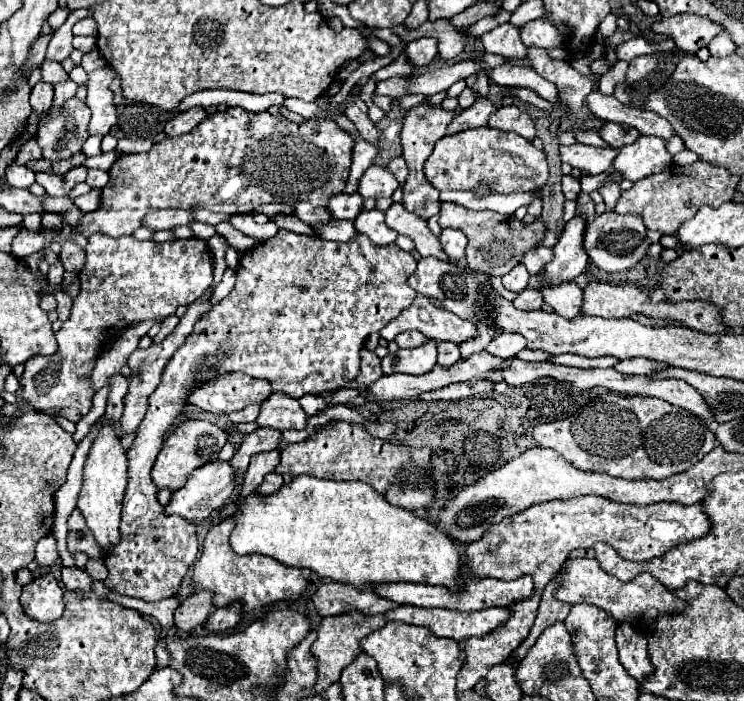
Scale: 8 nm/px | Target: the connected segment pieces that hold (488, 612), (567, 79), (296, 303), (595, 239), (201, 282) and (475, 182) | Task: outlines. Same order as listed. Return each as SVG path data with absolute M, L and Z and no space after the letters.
M400 605L396 609L386 611L388 621L400 621L400 623L408 623L408 625L428 627L436 637L448 637L448 639L456 639L456 641L470 639L470 637L484 637L490 631L494 631L494 627L502 625L508 617L510 617L510 611L502 609L502 607L464 613L464 611L450 611L450 609L422 609L422 607L414 607L414 605Z
M528 47L528 61L532 61L532 67L538 75L544 79L556 83L560 91L560 99L566 105L566 109L572 113L572 121L576 127L582 129L600 129L604 123L602 119L594 117L586 107L584 99L588 91L600 81L600 75L582 75L578 73L570 63L566 61L554 61L546 49L540 47Z
M280 229L274 237L270 237L268 241L260 243L256 249L250 249L246 251L242 257L240 257L240 263L238 263L238 283L234 287L234 291L224 297L220 303L216 303L212 307L210 313L206 313L196 325L194 325L194 331L188 335L186 343L172 355L170 363L166 365L164 373L162 373L162 383L158 385L158 389L150 395L150 407L148 407L148 413L144 417L144 421L140 423L138 427L138 433L136 433L136 439L132 443L132 447L128 449L128 485L126 485L126 495L122 499L122 521L120 521L120 531L122 531L122 539L114 545L114 549L110 549L106 555L104 555L104 565L108 567L108 577L104 579L104 585L110 589L110 591L116 591L120 595L128 595L128 597L136 597L136 599L142 599L142 601L160 601L160 599L166 599L166 597L172 597L178 593L180 589L180 583L184 579L184 575L188 573L188 567L194 563L196 555L198 555L198 543L196 543L196 527L192 523L188 523L185 519L178 515L166 515L164 513L164 507L158 503L156 499L156 491L158 487L154 487L154 481L150 477L150 471L152 471L152 465L156 461L156 455L162 447L162 441L164 441L164 435L166 431L170 429L170 425L174 423L174 419L182 413L182 407L186 405L186 399L190 395L190 391L200 385L202 381L206 379L212 379L216 375L224 375L224 373L246 373L250 377L262 377L262 379L268 379L272 383L272 391L282 391L294 399L300 399L302 395L306 393L314 393L314 395L330 395L342 387L346 387L346 383L354 381L354 377L358 375L358 365L360 365L360 349L364 347L364 341L368 339L370 333L374 331L380 331L382 327L386 327L394 317L398 317L402 313L402 309L410 307L416 293L406 285L406 279L410 277L410 273L414 271L416 267L416 259L402 251L396 243L390 243L390 245L374 245L370 243L370 239L366 239L366 235L358 235L356 239L348 241L348 243L338 243L338 241L326 241L326 239L320 239L320 237L308 237L308 235L298 235L298 233L290 233L286 229Z
M608 211L604 215L598 215L594 221L590 221L586 225L584 247L586 247L590 261L596 267L600 267L608 273L616 273L616 271L634 267L642 257L648 255L650 239L646 233L648 233L648 229L640 215L618 215L614 211Z
M92 235L86 245L86 265L78 273L80 293L74 299L70 319L56 333L58 351L50 357L34 357L24 363L22 399L38 413L66 417L78 423L92 407L90 375L96 357L110 345L120 329L148 321L166 319L180 305L196 301L212 283L212 259L202 239L176 239L172 243L138 241L132 235L118 239Z
M478 127L442 137L426 161L424 173L438 191L474 191L482 185L492 193L508 195L516 191L542 189L548 177L548 161L544 151L536 149L520 135L496 131L492 127Z

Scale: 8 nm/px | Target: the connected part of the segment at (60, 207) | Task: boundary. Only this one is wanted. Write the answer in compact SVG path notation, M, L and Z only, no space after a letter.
M48 195L44 200L43 208L44 212L62 213L64 217L68 217L68 221L72 223L72 227L76 227L78 221L80 221L80 217L82 217L82 213L80 213L80 210L74 205L73 200L68 196L50 197Z

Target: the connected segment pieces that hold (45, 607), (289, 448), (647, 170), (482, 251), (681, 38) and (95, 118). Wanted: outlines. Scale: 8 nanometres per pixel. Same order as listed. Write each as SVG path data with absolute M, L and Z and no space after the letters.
M42 575L24 585L22 591L22 607L26 615L30 615L36 621L48 623L58 619L64 613L64 603L62 603L62 589L56 581L54 575Z
M330 421L326 427L318 429L314 437L286 445L276 471L282 475L290 473L292 477L308 473L332 481L364 481L392 505L404 509L426 509L434 501L434 479L428 475L430 455L432 451L428 447L404 447L392 445L384 439L374 439L360 423Z
M640 135L640 139L638 139L634 145L626 145L626 147L622 147L622 149L618 149L618 157L614 159L614 169L616 169L618 173L622 173L624 179L640 181L640 179L644 179L644 177L648 177L648 175L662 173L670 163L672 163L672 155L668 153L664 139Z
M442 203L440 207L440 227L452 227L452 229L460 229L466 233L468 237L468 247L466 247L466 259L470 263L470 259L478 257L478 263L470 263L470 267L482 275L506 275L510 273L520 259L530 251L536 249L542 239L546 237L546 227L542 223L540 217L534 219L534 223L524 225L522 221L518 221L514 215L500 215L494 211L470 211L462 205L456 203Z
M682 13L682 15L674 15L668 19L656 21L652 29L654 33L672 35L678 49L686 53L696 53L698 49L706 47L722 31L722 25L714 25L706 17Z
M108 67L88 73L88 97L86 103L92 109L92 119L88 125L90 135L108 135L110 127L116 123L116 105L110 83L114 73Z

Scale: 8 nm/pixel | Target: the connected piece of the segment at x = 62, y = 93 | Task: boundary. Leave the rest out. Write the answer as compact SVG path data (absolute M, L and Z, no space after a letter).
M70 77L66 79L66 83L54 85L54 105L52 105L52 109L54 111L60 111L60 105L64 105L66 99L74 97L76 95L76 89L78 89L78 85Z

